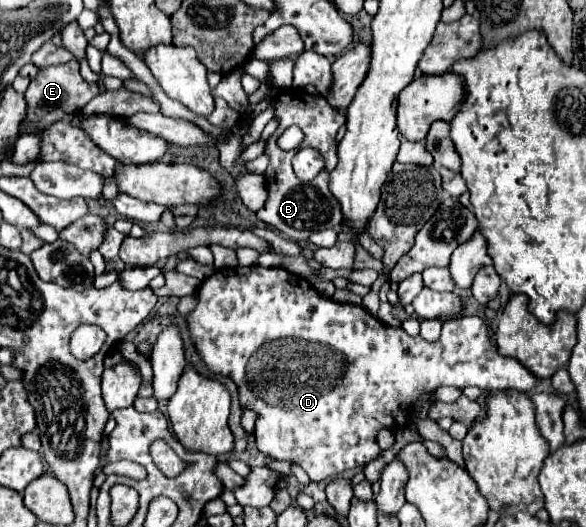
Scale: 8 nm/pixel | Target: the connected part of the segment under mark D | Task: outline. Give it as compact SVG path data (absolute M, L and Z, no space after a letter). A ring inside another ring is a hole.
M237 266L237 268L221 268L215 270L213 276L205 278L199 288L197 288L197 296L199 296L199 304L195 306L193 312L187 314L187 328L189 328L189 336L191 342L195 344L199 356L203 358L203 362L207 364L207 368L215 374L221 376L233 376L233 382L237 384L239 390L239 404L241 408L253 410L257 414L257 422L255 422L255 442L259 452L263 452L265 456L273 458L273 460L293 460L297 462L313 482L319 480L327 480L333 474L343 474L347 470L361 470L363 466L367 466L371 460L377 460L381 456L381 448L377 444L377 434L383 428L389 430L397 430L397 428L405 428L405 424L409 424L409 410L415 406L415 402L423 396L423 394L433 394L437 388L441 386L457 386L457 388L467 388L467 386L477 386L483 392L497 392L497 390L531 390L537 384L537 378L519 362L515 362L513 358L505 358L501 354L497 354L495 346L489 340L487 334L487 324L479 318L479 316L463 316L457 320L447 320L443 324L441 330L441 338L435 342L427 342L421 336L409 336L403 328L391 328L385 322L379 322L371 312L367 312L363 306L355 306L355 304L343 304L337 302L333 298L325 298L319 290L315 290L313 284L309 284L303 276L293 274L285 268L263 268L263 266ZM259 352L259 360L257 360L257 370L249 370L249 360L251 356Z

